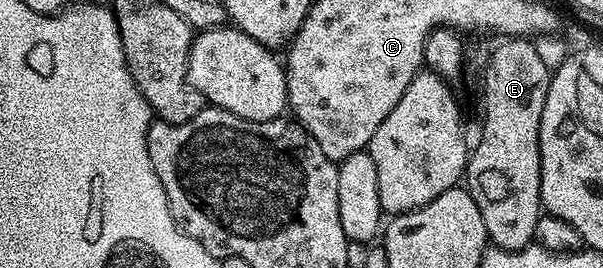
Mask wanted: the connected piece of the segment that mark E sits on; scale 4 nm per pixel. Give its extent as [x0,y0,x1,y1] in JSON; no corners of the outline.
[464,37,552,251]

